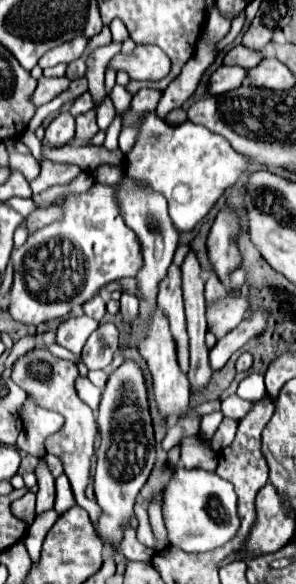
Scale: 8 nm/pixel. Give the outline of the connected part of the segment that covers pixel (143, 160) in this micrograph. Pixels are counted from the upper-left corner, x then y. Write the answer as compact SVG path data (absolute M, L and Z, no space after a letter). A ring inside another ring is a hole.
M144 88L134 94L132 108L124 114L124 124L136 124L142 118L142 112L146 112L140 124L138 142L128 154L126 174L128 178L140 182L144 188L162 194L168 200L170 220L174 222L176 230L190 232L210 212L224 190L238 180L248 160L236 154L236 150L228 146L226 138L212 134L204 126L196 126L188 120L180 126L170 126L160 120L154 110L161 97L162 92Z

